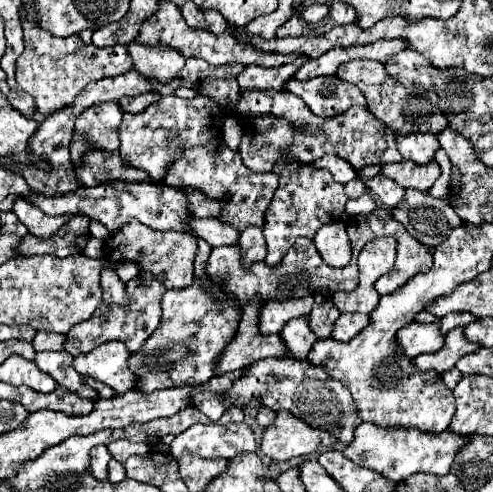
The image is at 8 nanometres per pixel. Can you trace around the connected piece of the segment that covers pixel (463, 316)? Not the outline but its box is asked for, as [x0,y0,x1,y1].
[439,313,477,333]

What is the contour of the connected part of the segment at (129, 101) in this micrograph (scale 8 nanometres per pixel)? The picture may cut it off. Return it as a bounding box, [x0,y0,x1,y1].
[119,93,161,113]

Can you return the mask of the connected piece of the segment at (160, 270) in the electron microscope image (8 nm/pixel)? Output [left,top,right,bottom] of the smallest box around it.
[103,219,197,289]

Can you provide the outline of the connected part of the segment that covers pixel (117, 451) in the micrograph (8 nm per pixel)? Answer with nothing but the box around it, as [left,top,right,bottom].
[109,441,149,463]

